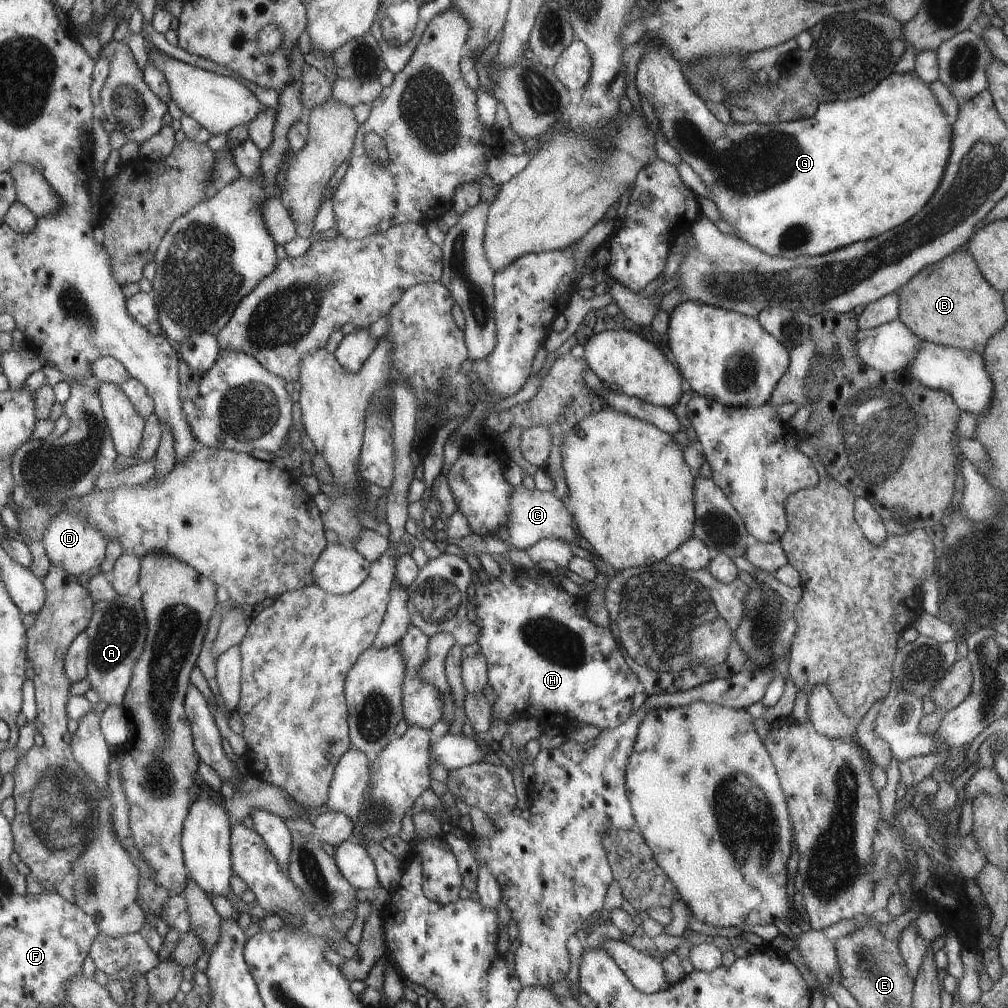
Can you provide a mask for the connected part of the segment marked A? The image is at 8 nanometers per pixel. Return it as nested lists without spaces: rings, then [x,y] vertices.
[[[117,595],[110,601],[97,601],[92,622],[86,628],[93,637],[85,687],[93,688],[109,705],[123,705],[131,671],[142,653],[146,624],[142,600],[129,595]]]

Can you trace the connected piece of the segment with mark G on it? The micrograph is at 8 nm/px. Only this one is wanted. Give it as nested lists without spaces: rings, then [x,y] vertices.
[[[649,43],[644,48],[644,55],[641,55],[633,76],[634,96],[643,95],[643,98],[651,104],[662,136],[676,150],[681,160],[689,164],[707,186],[710,192],[708,198],[714,202],[722,220],[737,231],[739,239],[761,249],[761,252],[769,256],[792,259],[798,256],[822,255],[860,240],[872,239],[911,219],[927,204],[939,186],[950,153],[952,126],[949,118],[942,111],[941,104],[934,97],[932,89],[925,81],[915,76],[914,72],[892,73],[877,83],[871,91],[849,100],[823,102],[810,117],[804,119],[778,123],[736,123],[733,121],[722,123],[716,119],[716,116],[713,116],[704,101],[692,91],[688,81],[684,79],[680,65],[665,45]]]

